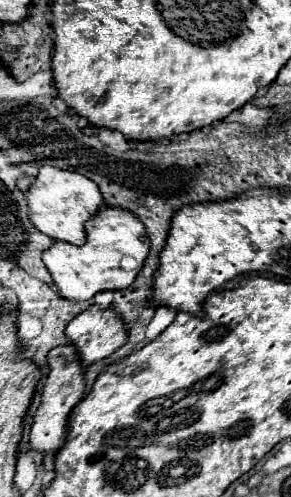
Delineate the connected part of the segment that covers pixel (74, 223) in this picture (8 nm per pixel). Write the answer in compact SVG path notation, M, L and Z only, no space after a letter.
M41 166L37 180L33 182L31 190L27 192L29 198L29 210L31 210L31 222L43 232L49 234L55 240L65 240L71 244L85 244L85 222L103 206L103 194L99 186L77 172L61 170L55 166Z

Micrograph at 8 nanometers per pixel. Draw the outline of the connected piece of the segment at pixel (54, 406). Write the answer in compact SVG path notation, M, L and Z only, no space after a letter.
M71 344L57 346L57 348L49 350L47 368L49 368L47 378L45 378L41 390L37 392L37 396L41 398L41 404L33 416L33 424L29 430L29 448L35 450L37 454L43 454L43 456L55 456L55 452L65 444L67 416L69 416L71 408L83 398L85 380L83 380L81 360Z

